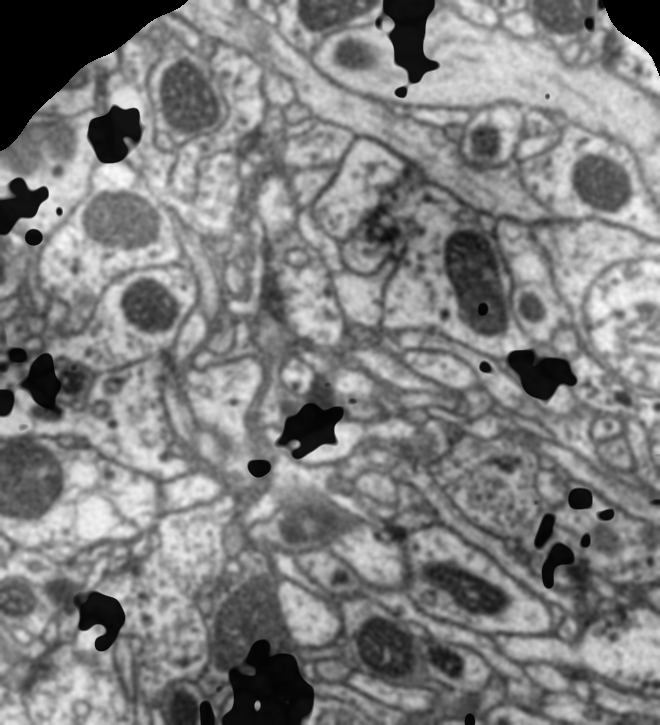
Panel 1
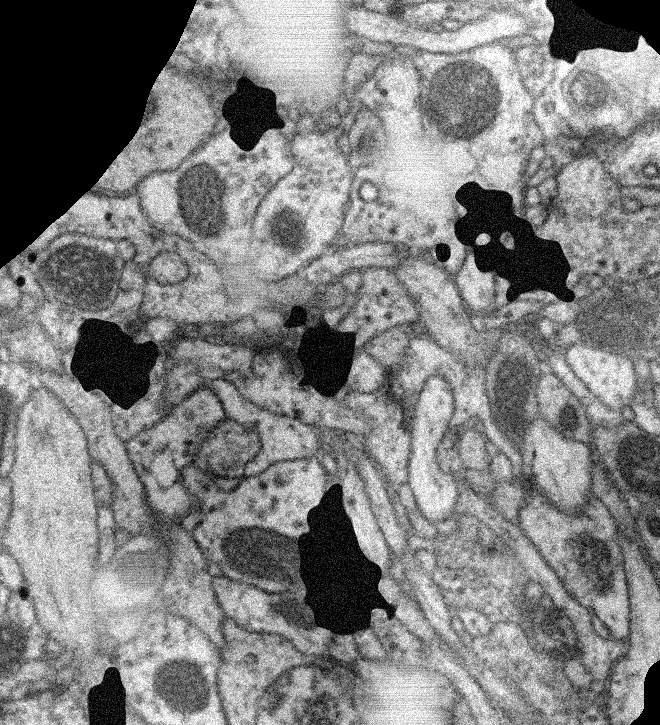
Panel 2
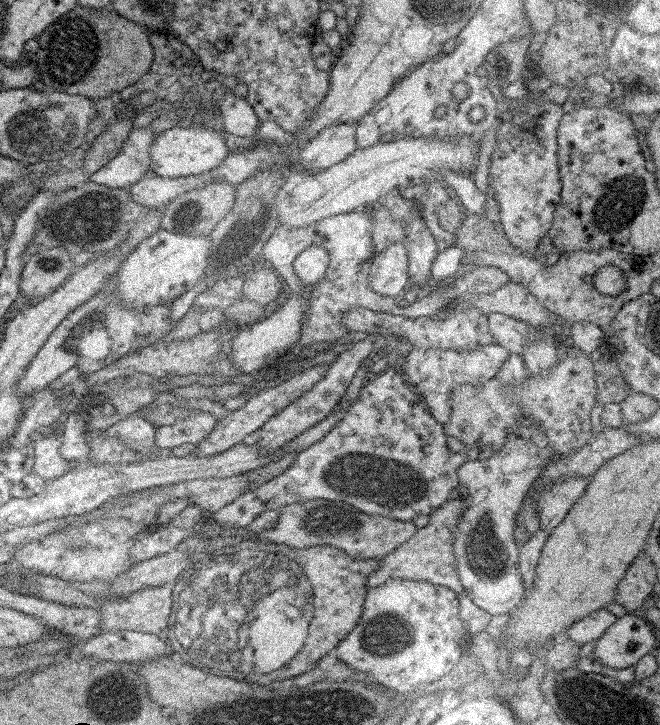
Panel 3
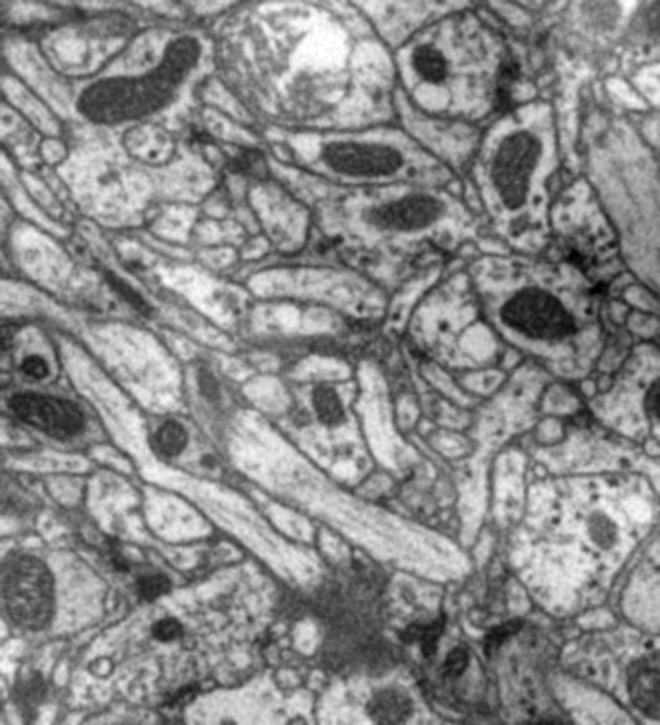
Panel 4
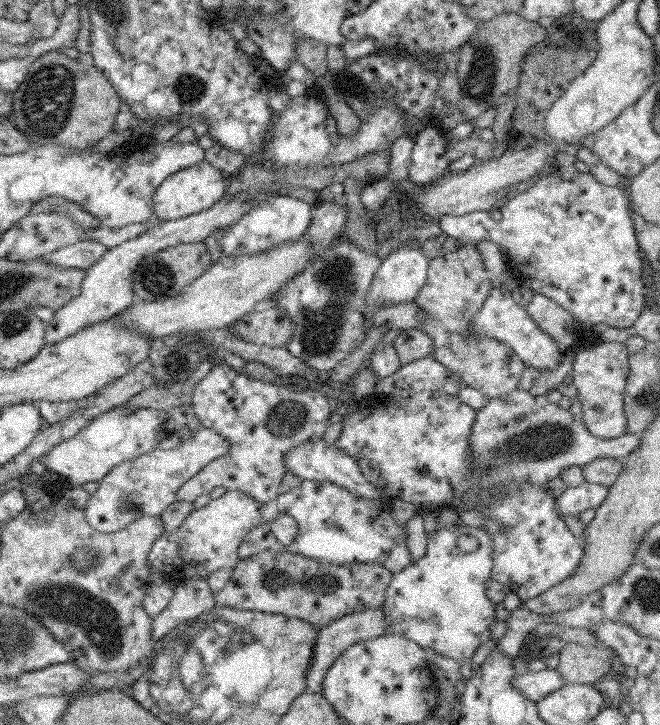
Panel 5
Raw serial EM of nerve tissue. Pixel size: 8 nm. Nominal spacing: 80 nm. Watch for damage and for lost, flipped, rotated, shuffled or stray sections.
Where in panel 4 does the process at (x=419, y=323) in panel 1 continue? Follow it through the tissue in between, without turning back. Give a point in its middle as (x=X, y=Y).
(x=388, y=231)

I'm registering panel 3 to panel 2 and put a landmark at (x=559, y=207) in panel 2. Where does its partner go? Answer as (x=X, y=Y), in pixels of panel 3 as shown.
(x=303, y=35)

